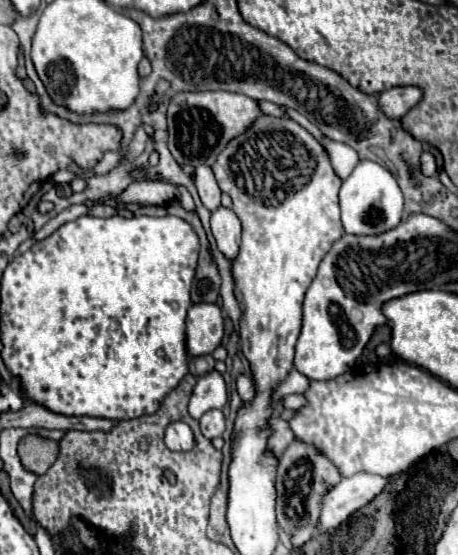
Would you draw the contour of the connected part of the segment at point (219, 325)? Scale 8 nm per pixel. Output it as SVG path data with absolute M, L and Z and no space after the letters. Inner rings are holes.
M196 303L188 309L186 345L192 357L212 353L224 337L224 317L216 303Z

